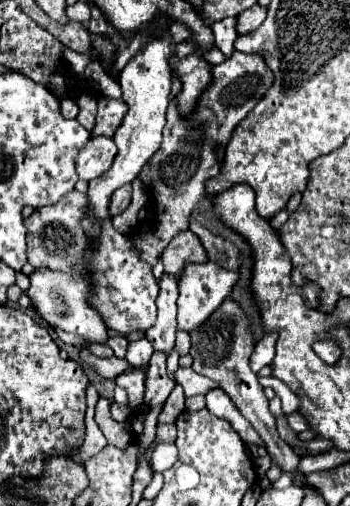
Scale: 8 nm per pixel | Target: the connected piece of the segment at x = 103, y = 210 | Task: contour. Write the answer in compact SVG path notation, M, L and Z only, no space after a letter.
M153 35L153 41L141 47L141 51L125 65L125 69L119 73L119 85L123 89L123 101L127 103L129 111L115 131L113 139L117 143L117 157L113 161L113 167L103 173L101 177L89 181L89 203L85 207L81 227L91 243L97 243L101 235L101 223L111 221L109 213L109 203L111 195L125 183L131 183L143 165L157 153L161 145L161 131L165 127L165 111L169 105L169 93L171 93L171 67L169 67L169 57L171 57L171 37L169 35Z

